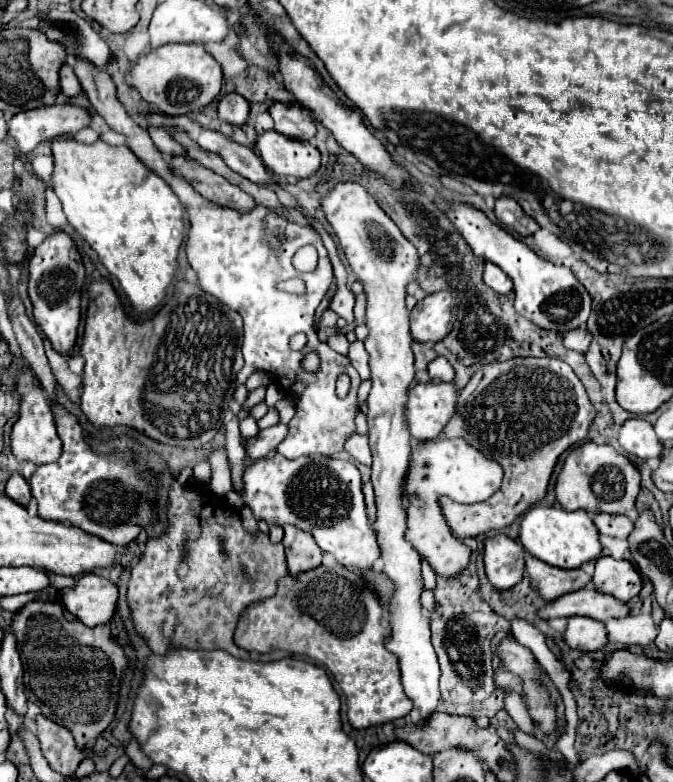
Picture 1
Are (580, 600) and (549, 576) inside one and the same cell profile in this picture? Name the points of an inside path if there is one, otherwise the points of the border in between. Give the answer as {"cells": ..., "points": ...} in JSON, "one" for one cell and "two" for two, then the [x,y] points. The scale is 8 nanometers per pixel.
{"cells":"two","points":[[546,603],[591,585]]}

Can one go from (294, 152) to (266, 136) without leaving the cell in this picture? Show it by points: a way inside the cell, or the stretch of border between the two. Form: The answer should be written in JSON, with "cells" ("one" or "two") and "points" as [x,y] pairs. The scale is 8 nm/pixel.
{"cells":"one","points":[[279,146]]}

